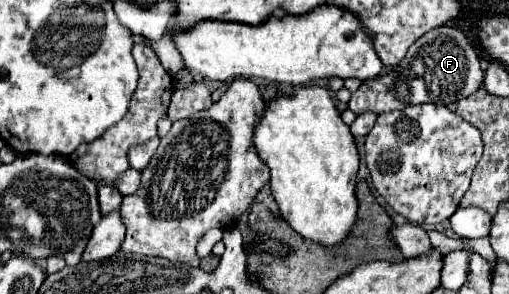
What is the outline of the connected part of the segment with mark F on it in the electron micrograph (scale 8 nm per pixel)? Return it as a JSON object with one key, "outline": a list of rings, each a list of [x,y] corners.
{"outline":[[[440,25],[426,35],[422,35],[406,53],[400,65],[396,65],[386,75],[378,75],[364,81],[358,91],[352,93],[348,109],[356,115],[372,111],[386,113],[394,109],[406,109],[410,105],[434,103],[450,105],[462,99],[462,95],[474,93],[484,81],[484,71],[480,67],[480,57],[476,57],[474,45],[466,39],[466,33],[454,25]]]}

